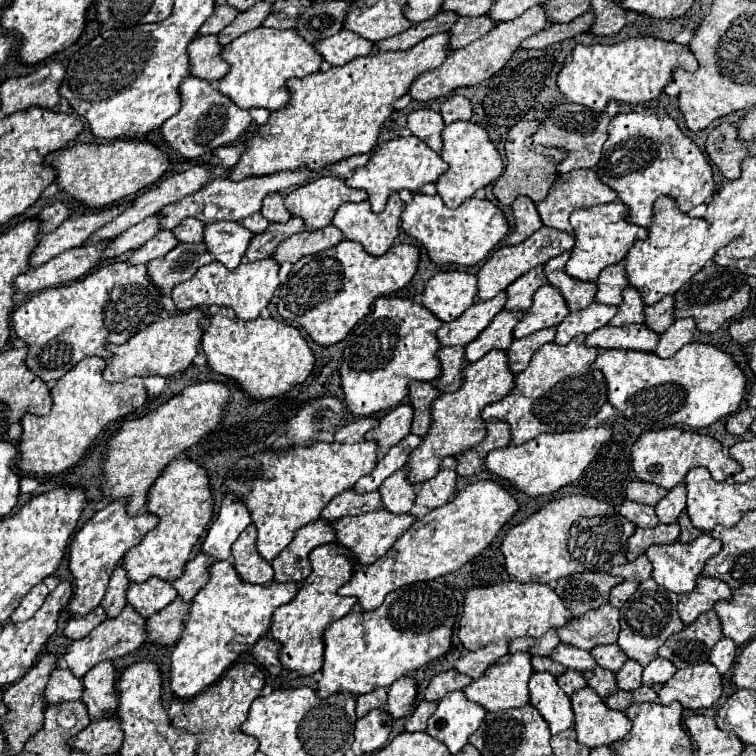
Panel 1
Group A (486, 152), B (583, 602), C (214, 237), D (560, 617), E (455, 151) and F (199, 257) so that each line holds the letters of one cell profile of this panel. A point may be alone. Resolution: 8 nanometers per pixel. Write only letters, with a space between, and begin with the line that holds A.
A E
B
C
D
F

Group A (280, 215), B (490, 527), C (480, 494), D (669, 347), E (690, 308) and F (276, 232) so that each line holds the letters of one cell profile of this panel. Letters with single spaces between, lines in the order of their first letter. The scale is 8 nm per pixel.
A
B C
D
E
F

